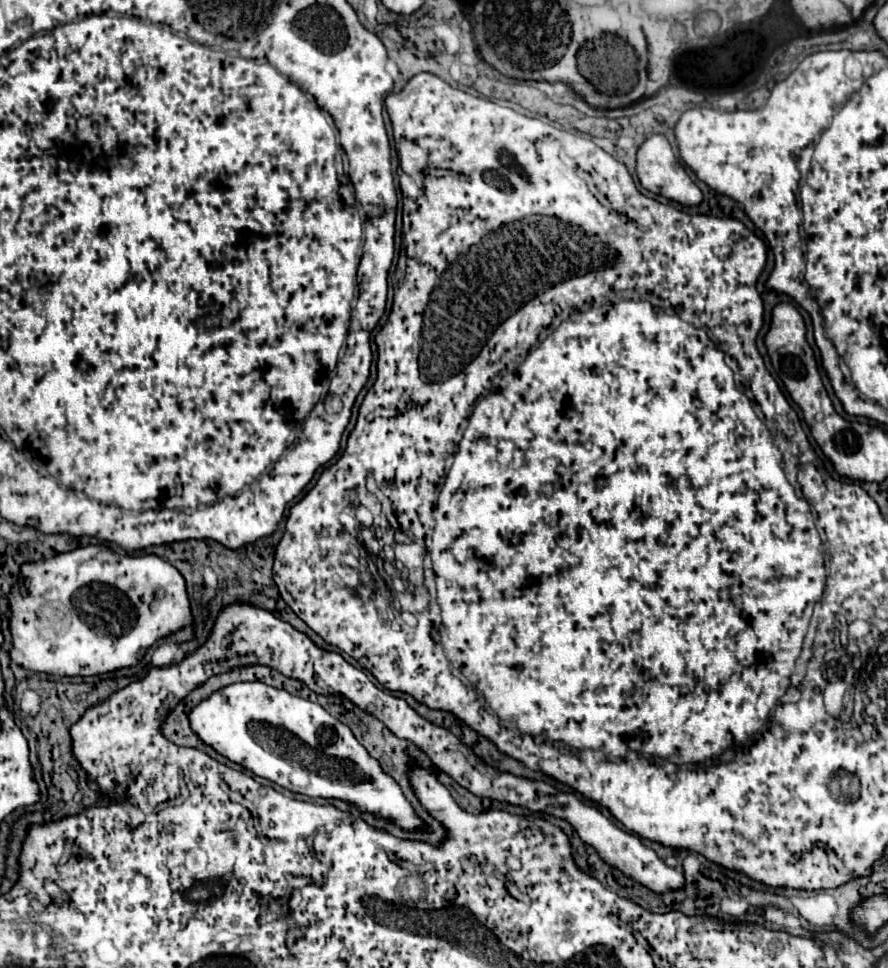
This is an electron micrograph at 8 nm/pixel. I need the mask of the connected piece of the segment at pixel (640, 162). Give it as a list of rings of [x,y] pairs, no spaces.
[[[653,134],[649,136],[643,146],[637,152],[637,176],[643,188],[665,196],[673,202],[679,202],[683,206],[697,206],[703,200],[703,192],[697,188],[697,184],[689,178],[689,174],[685,172],[685,168],[679,164],[679,160],[675,158],[675,152],[669,144],[669,140],[661,134]]]

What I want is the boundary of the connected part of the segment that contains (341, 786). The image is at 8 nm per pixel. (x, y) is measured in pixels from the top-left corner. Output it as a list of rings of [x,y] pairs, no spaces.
[[[239,682],[213,692],[211,698],[197,704],[189,714],[189,722],[193,732],[219,754],[291,792],[309,798],[343,800],[359,812],[391,820],[403,830],[427,828],[399,784],[383,772],[379,760],[359,744],[349,726],[311,700],[263,682]]]

